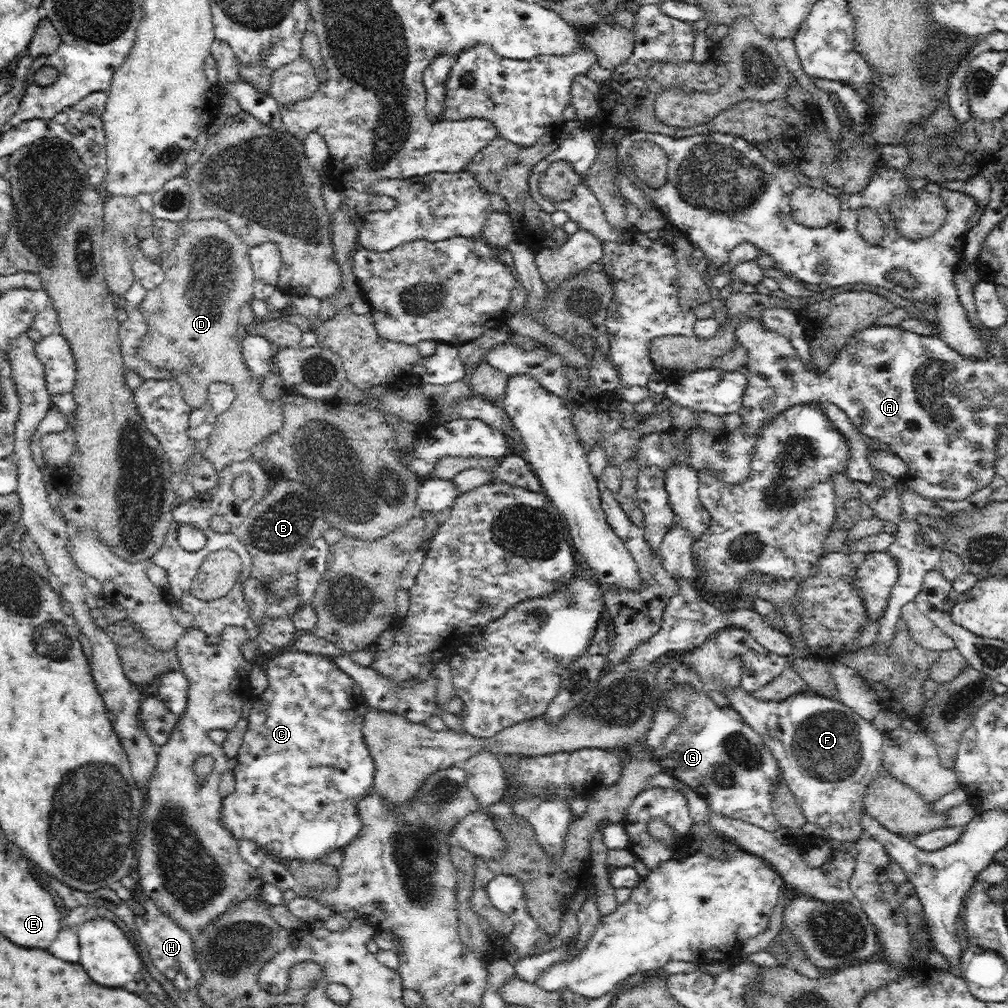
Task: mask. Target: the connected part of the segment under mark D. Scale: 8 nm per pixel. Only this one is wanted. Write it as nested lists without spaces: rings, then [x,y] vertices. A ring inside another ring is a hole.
[[[186,219],[183,222],[181,231],[171,251],[160,260],[160,266],[165,275],[162,284],[159,284],[152,291],[146,291],[145,298],[138,308],[144,315],[147,322],[147,331],[142,336],[140,342],[140,357],[150,363],[156,369],[164,369],[170,372],[178,385],[182,388],[185,402],[193,409],[198,410],[206,404],[207,391],[212,383],[222,382],[234,386],[236,392],[236,420],[226,420],[224,422],[218,418],[218,428],[222,430],[226,424],[228,432],[214,430],[209,436],[209,446],[204,452],[204,456],[213,464],[216,472],[219,473],[219,482],[226,469],[237,466],[251,458],[251,448],[261,443],[266,437],[282,429],[284,423],[284,410],[282,396],[276,400],[268,400],[262,397],[261,380],[255,380],[248,371],[242,353],[242,341],[236,337],[238,330],[238,315],[241,308],[254,296],[253,280],[254,271],[250,264],[248,246],[234,231],[230,224],[220,219]],[[248,404],[248,432],[242,432],[242,422],[240,412],[246,410]],[[218,438],[230,438],[230,440],[240,440],[234,446],[242,446],[242,452],[222,452],[220,446],[216,446]]]

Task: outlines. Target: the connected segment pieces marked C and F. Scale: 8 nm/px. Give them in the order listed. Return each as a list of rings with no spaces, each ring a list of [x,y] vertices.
[[[302,651],[288,652],[270,659],[264,669],[268,686],[261,695],[253,700],[253,707],[246,720],[247,729],[236,756],[236,768],[233,770],[235,788],[230,796],[222,799],[221,822],[225,830],[228,830],[236,839],[252,840],[271,856],[283,862],[287,863],[298,858],[306,862],[314,859],[320,860],[322,856],[348,846],[347,844],[358,836],[362,829],[362,820],[359,817],[357,802],[374,792],[375,764],[366,747],[366,741],[362,738],[362,720],[364,720],[368,705],[360,685],[350,675],[340,670],[334,663],[334,659],[327,656]]]
[[[741,686],[727,692],[730,706],[762,738],[779,764],[783,780],[796,797],[806,821],[824,831],[822,838],[834,847],[844,843],[857,843],[863,834],[860,812],[864,809],[862,798],[866,788],[882,774],[882,736],[875,725],[852,711],[836,698],[812,690],[794,692],[780,701],[758,700]]]

